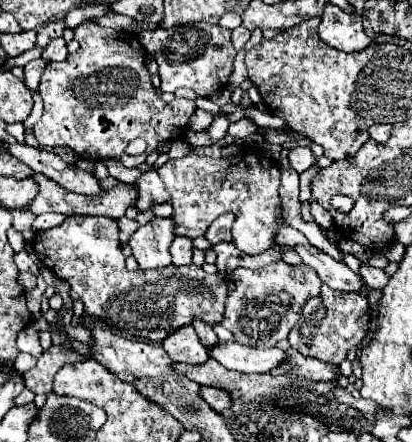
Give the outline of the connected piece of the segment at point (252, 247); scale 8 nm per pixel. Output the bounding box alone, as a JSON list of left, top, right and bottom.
[158,146,284,254]

